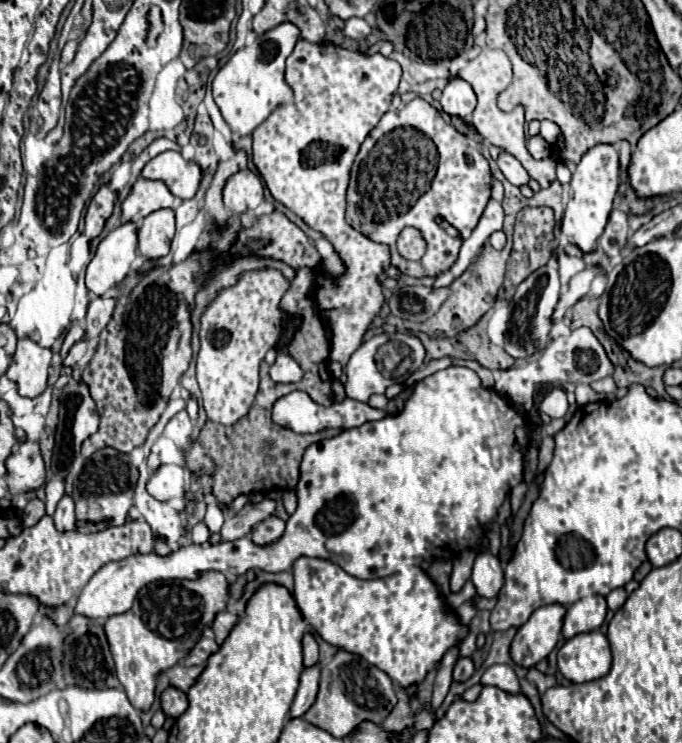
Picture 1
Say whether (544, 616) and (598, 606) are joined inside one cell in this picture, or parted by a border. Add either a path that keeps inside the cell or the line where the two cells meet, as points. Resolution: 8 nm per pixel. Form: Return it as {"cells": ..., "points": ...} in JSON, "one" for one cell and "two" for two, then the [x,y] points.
{"cells":"two","points":[[562,636],[561,627],[563,626],[565,613],[567,612],[566,606]]}

